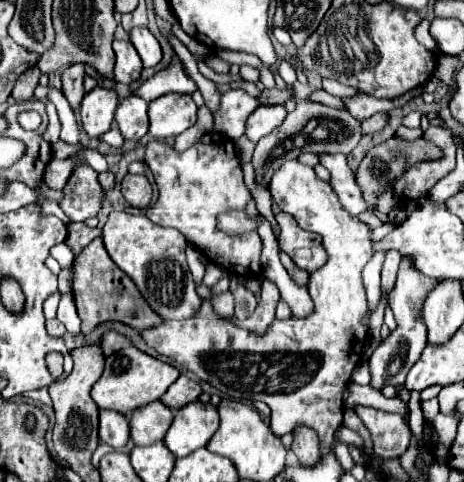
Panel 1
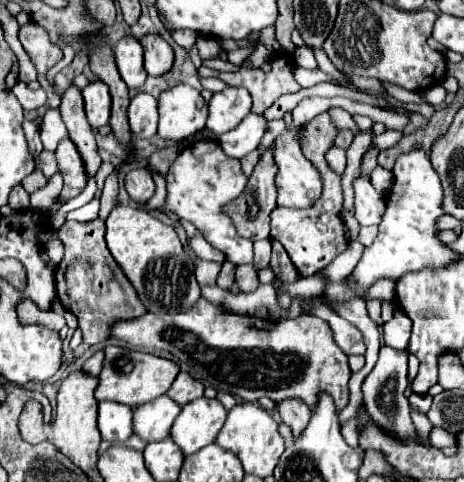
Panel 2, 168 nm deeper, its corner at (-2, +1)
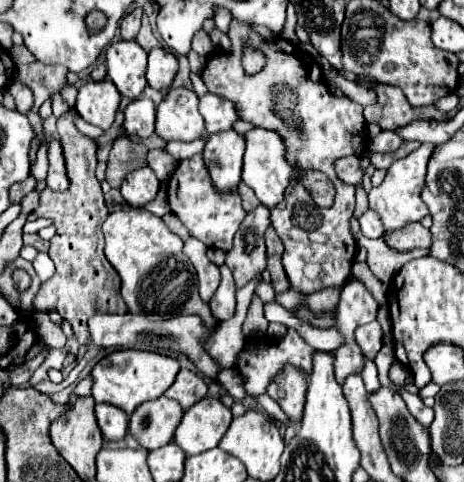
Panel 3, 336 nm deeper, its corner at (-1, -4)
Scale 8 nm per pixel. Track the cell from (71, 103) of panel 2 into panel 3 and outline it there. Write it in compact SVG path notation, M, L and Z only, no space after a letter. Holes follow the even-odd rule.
M67 111L57 121L65 169L69 175L69 191L53 192L46 187L40 192L39 207L35 209L39 217L51 219L57 229L49 247L49 257L53 259L57 271L49 281L41 283L41 289L33 299L33 313L57 311L71 323L77 341L81 345L89 345L87 319L97 313L127 313L127 305L119 293L119 275L111 263L107 263L104 254L101 225L109 211L101 193L101 183L95 179L97 143L75 129L75 117L75 111Z

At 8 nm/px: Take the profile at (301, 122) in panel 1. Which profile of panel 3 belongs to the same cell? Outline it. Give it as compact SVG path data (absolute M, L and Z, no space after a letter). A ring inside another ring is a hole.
M259 205L255 211L247 213L243 219L233 249L227 253L225 265L233 271L235 287L245 287L251 279L265 271L265 239L263 233L269 225L269 209Z

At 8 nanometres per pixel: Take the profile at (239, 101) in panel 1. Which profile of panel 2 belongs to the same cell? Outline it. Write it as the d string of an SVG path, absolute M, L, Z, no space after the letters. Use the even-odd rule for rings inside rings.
M226 88L212 96L208 108L210 114L206 130L210 130L216 136L222 136L224 132L234 130L234 126L238 126L238 122L242 122L242 118L250 114L252 100L246 88Z

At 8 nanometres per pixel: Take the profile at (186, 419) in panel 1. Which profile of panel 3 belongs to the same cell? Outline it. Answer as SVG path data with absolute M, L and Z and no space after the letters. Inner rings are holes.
M205 397L183 415L175 431L175 443L187 455L199 455L217 447L221 437L227 433L231 419L231 409L225 407L221 399Z

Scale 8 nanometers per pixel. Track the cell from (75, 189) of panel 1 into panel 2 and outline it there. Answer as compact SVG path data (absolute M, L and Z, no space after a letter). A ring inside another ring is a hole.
M64 138L56 148L58 168L64 174L64 188L60 194L62 202L68 202L70 198L78 196L82 188L86 186L86 168L82 166L82 158L78 156L78 148L70 138Z

